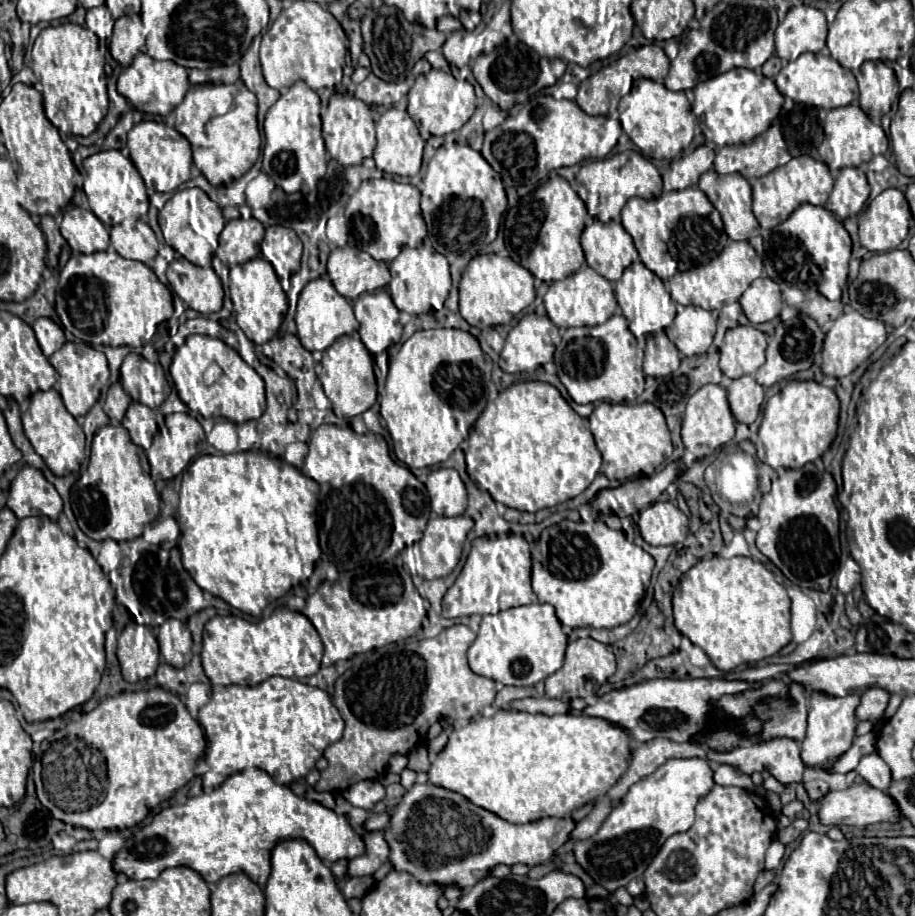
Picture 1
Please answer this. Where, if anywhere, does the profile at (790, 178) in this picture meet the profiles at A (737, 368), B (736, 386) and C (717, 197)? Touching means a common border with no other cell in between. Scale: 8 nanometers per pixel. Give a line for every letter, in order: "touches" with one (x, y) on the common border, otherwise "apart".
A: apart
B: apart
C: touches (756, 219)

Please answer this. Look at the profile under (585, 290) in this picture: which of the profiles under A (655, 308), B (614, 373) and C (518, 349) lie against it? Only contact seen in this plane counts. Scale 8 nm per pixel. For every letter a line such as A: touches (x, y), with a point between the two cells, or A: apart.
A: touches (615, 296)
B: touches (590, 325)
C: touches (551, 319)

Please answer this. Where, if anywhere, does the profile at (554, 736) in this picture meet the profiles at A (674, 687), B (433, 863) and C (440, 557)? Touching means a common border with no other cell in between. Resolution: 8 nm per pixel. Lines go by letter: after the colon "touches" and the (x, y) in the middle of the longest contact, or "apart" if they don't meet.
A: touches (612, 723)
B: touches (488, 809)
C: apart

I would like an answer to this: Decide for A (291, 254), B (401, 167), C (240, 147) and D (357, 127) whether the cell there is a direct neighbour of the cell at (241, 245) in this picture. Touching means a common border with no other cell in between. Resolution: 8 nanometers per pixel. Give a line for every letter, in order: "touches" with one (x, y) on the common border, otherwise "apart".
A: touches (259, 247)
B: apart
C: apart
D: apart

